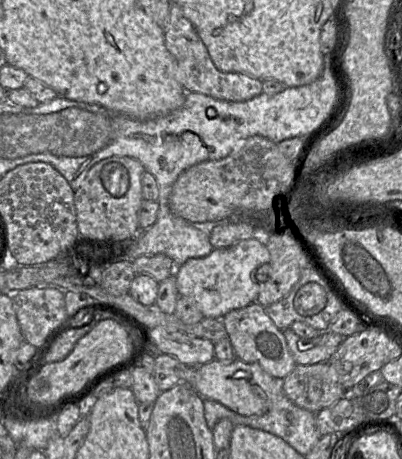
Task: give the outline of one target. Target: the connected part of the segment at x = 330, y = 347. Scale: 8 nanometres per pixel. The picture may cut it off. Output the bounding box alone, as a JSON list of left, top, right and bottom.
[282,328,345,365]

